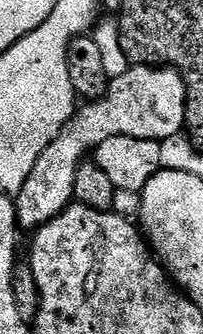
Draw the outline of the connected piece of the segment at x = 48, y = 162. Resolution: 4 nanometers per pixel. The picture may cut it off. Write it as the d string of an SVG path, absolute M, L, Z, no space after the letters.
M136 64L120 74L120 78L110 81L108 90L99 100L83 103L75 111L72 119L63 126L60 134L36 158L36 166L32 166L32 174L28 174L28 182L16 194L19 229L37 230L43 228L52 218L56 218L74 200L76 186L76 170L93 153L104 138L148 138L149 140L163 141L179 135L186 126L186 83L175 68L165 66L151 66Z

